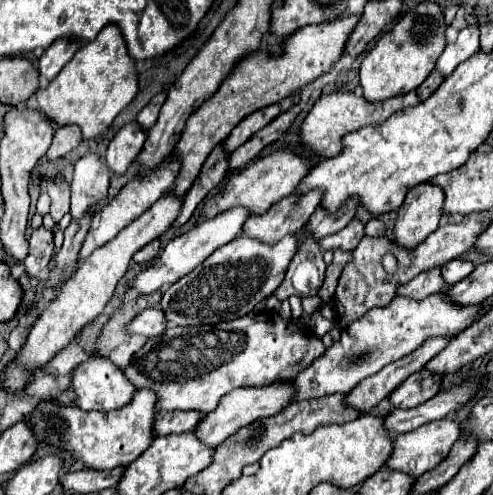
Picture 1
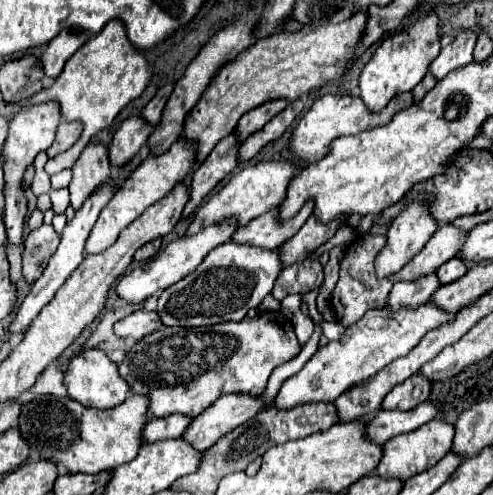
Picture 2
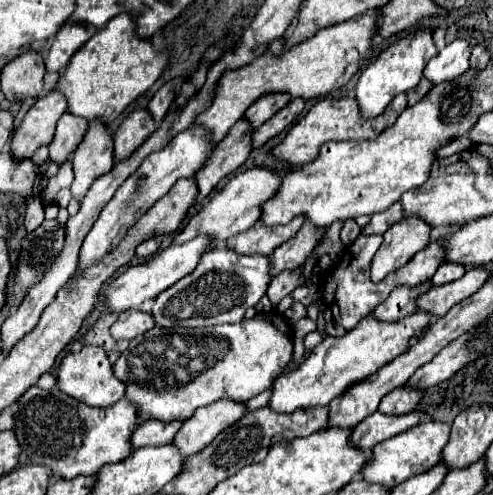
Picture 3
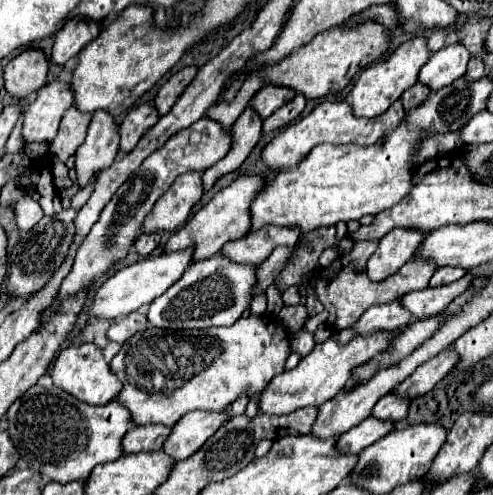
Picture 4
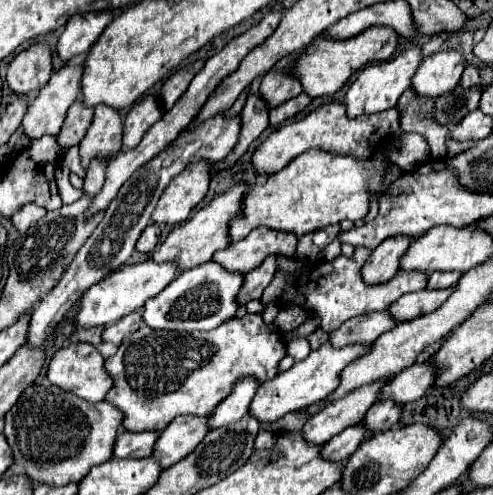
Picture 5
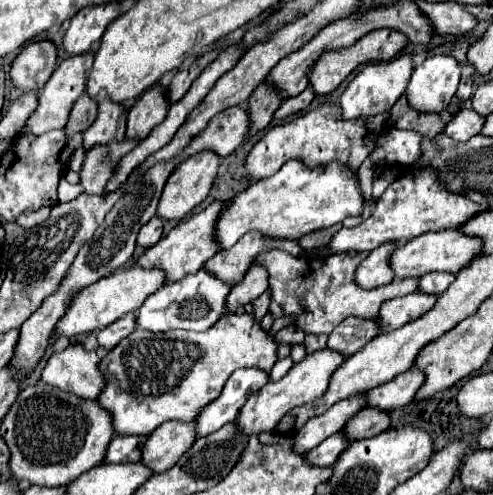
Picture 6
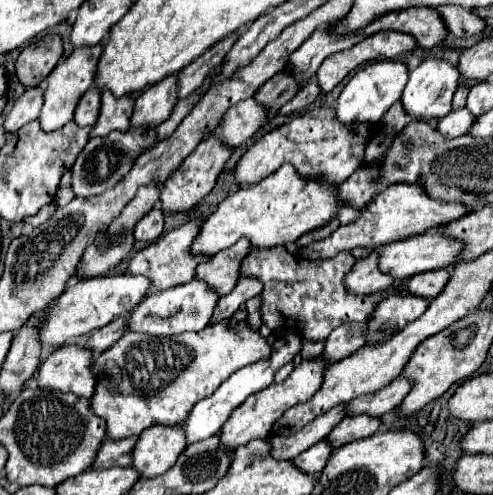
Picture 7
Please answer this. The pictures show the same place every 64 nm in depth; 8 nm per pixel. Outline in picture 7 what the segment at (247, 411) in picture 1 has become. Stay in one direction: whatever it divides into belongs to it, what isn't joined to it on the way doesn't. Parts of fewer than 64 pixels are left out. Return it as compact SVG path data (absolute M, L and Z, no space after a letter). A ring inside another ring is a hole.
M152 426L144 430L136 442L132 468L136 468L144 478L160 476L174 466L184 448L182 426Z

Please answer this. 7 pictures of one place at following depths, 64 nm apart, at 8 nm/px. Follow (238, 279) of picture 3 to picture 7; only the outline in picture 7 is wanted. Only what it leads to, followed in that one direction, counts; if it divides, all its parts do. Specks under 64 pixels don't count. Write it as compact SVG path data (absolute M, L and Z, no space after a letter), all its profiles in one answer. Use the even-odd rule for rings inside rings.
M194 278L188 284L180 284L176 288L168 288L164 292L150 292L134 308L130 316L130 330L152 336L172 336L188 330L204 330L210 324L216 300L220 300L220 296L212 288L208 288L208 284L204 284L204 280L200 278Z

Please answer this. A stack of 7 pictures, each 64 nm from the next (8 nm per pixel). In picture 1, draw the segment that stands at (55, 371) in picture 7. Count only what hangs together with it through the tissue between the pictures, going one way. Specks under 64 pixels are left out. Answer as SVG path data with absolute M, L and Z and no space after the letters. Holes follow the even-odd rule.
M92 356L76 366L72 374L72 388L78 394L78 406L86 412L116 410L128 404L136 392L124 372L102 356Z

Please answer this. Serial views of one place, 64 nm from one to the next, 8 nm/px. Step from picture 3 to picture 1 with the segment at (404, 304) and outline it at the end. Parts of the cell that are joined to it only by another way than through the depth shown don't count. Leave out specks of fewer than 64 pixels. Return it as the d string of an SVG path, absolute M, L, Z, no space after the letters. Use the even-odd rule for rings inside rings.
M440 266L424 272L424 274L418 274L412 282L404 284L402 288L398 288L398 294L402 296L410 296L414 300L422 300L430 294L436 294L440 288L444 286L444 280L440 276Z

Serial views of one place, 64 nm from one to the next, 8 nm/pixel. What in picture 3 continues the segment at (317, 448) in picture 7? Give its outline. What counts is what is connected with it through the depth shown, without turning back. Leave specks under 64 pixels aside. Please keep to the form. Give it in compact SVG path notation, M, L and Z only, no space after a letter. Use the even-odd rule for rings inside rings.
M416 410L408 412L404 416L386 416L386 414L374 412L354 428L352 444L360 446L360 448L374 448L382 440L418 426L422 416L424 416L424 412L416 412Z

